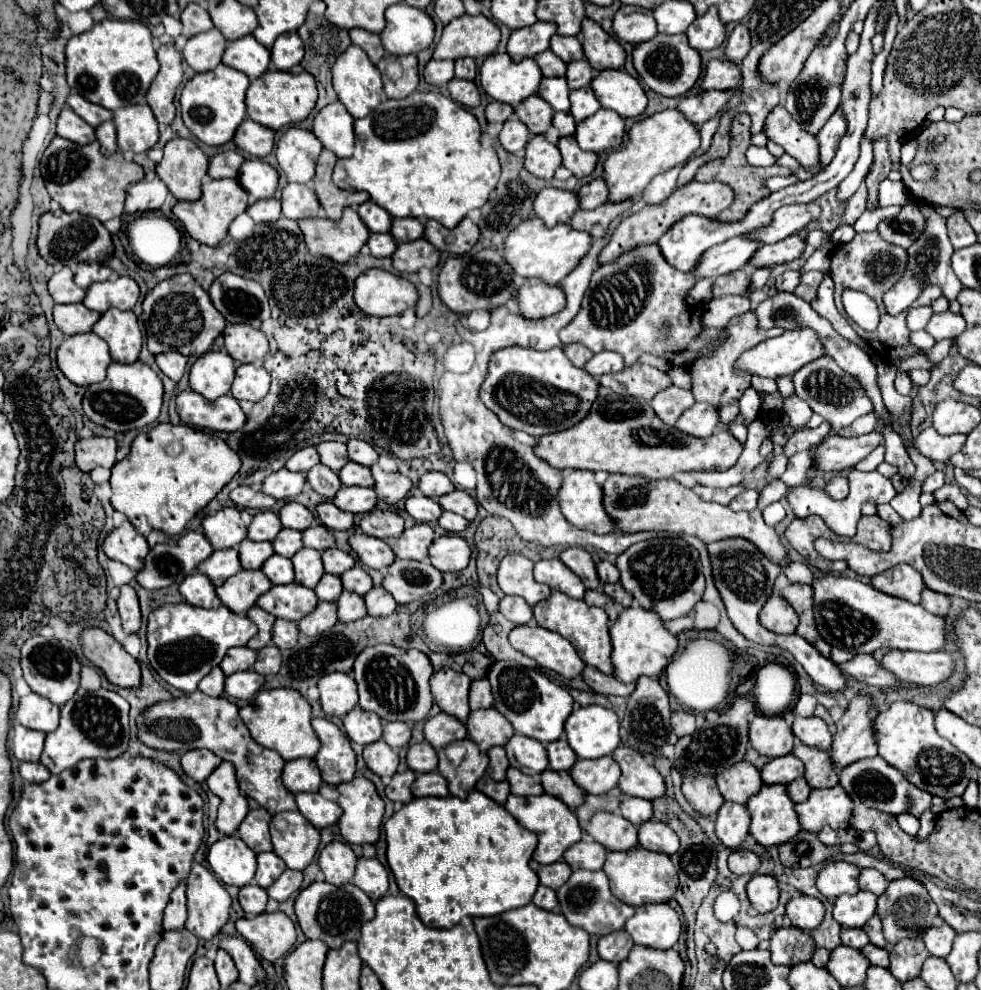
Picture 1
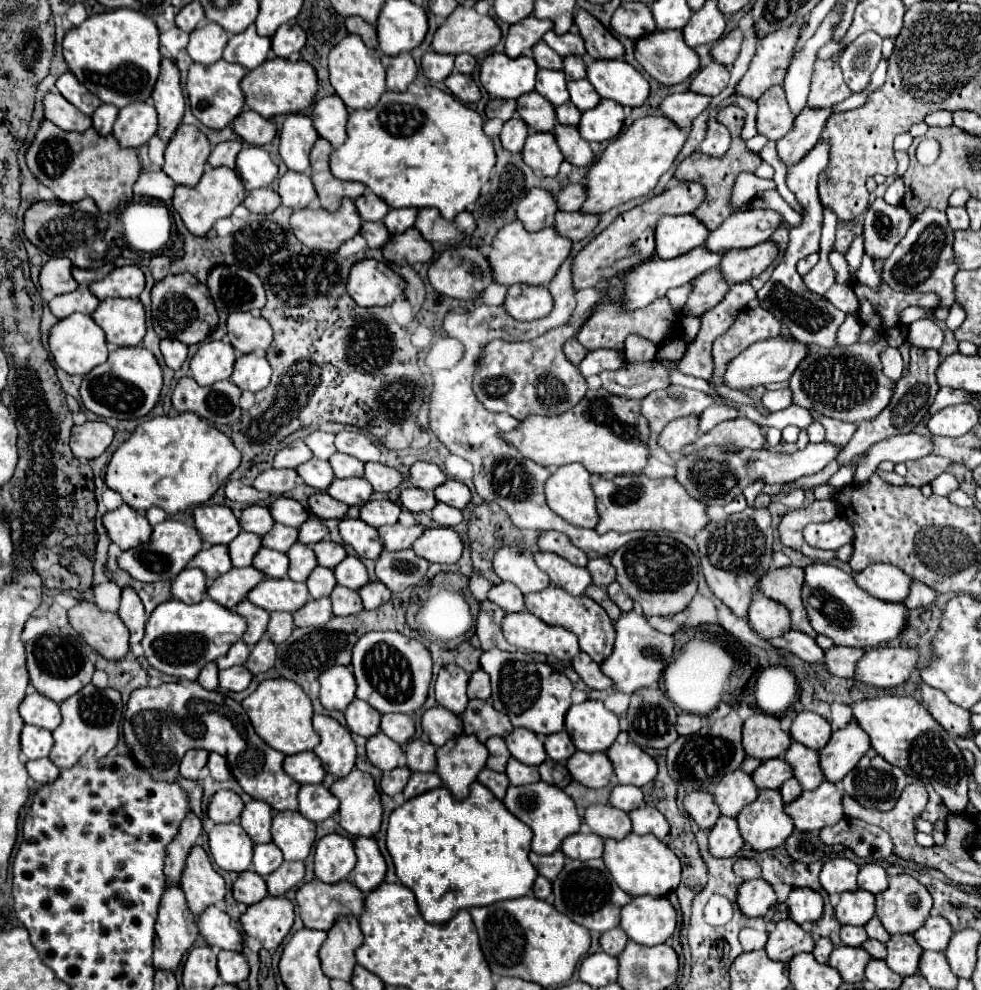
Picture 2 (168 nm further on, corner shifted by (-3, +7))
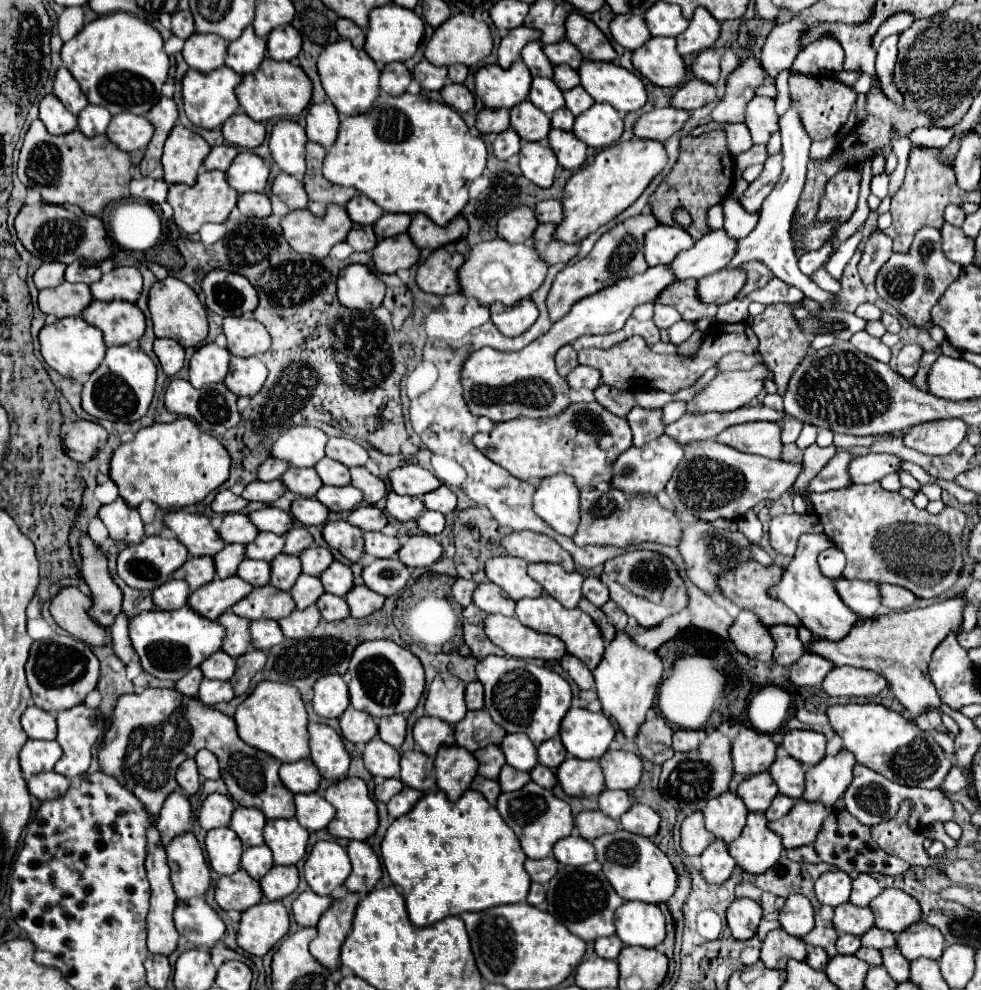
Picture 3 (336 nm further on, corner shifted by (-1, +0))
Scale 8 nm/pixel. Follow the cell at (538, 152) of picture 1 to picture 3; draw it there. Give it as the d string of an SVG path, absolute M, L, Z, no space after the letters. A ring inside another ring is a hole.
M525 142L519 152L519 166L521 172L537 186L549 188L555 178L557 170L557 156L549 146L543 146L541 142Z

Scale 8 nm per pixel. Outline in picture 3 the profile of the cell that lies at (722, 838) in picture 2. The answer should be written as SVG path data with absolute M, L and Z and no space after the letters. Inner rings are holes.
M717 838L705 852L701 854L701 872L709 884L723 884L735 868L735 860L729 854L727 842Z

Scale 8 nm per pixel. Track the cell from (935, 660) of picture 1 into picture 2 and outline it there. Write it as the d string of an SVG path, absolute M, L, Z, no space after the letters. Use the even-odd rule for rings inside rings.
M909 647L869 649L855 665L855 681L875 687L897 687L909 679L917 663L917 651Z

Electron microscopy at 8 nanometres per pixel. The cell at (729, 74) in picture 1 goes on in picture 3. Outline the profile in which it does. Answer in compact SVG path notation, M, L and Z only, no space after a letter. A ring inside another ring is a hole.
M693 78L675 92L671 106L683 108L683 110L697 110L697 108L713 102L715 98L717 98L717 88L713 84Z

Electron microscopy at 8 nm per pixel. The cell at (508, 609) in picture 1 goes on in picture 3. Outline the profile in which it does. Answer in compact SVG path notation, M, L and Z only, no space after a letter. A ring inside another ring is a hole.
M491 582L477 586L477 590L473 592L473 602L487 614L503 614L503 616L515 614L515 602L511 600L511 596Z

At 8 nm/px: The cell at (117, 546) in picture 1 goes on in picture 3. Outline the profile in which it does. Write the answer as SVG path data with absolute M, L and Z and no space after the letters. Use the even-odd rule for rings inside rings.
M117 498L109 506L99 508L99 518L109 530L109 536L117 542L127 542L127 544L137 544L145 538L143 532L143 522L141 516L135 508L129 508L125 500Z

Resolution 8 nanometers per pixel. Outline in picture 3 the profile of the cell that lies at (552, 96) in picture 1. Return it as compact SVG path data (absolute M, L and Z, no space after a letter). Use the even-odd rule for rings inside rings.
M541 76L533 78L529 100L537 108L541 108L547 116L551 116L557 108L563 108L565 106L563 92L557 88L557 84L551 78L541 78Z

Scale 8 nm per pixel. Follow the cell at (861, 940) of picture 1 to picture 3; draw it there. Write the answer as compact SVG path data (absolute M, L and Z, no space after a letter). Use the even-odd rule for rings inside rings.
M841 934L839 940L837 940L837 952L839 954L855 954L859 950L861 942L857 936L851 936L851 934Z

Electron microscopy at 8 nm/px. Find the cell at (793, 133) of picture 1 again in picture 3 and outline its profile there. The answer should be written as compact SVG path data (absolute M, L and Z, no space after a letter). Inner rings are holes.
M755 96L747 106L745 124L755 144L767 144L769 136L779 130L779 116L775 112L775 100L767 96Z

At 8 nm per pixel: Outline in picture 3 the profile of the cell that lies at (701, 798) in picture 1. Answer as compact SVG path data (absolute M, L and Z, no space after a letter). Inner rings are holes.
M693 812L681 824L681 848L689 856L699 856L715 840L703 822L703 812Z

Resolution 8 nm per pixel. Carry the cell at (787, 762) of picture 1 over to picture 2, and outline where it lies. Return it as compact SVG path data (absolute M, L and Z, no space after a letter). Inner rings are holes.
M769 759L753 771L757 789L779 789L787 779L793 777L793 769L783 759Z

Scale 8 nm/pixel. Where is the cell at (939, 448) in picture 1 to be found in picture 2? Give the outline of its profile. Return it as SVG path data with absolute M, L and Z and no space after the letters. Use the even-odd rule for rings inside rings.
M905 433L905 435L895 435L889 439L883 439L875 443L865 455L859 457L857 471L855 471L855 483L863 483L871 477L871 473L879 467L883 461L891 463L905 463L911 459L919 459L931 453L931 441L929 437L921 437L915 433Z

